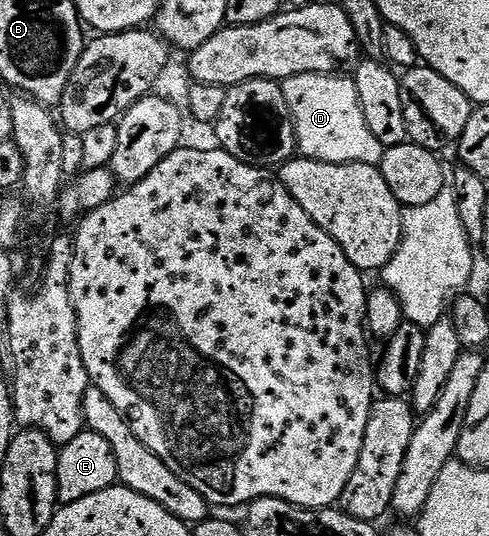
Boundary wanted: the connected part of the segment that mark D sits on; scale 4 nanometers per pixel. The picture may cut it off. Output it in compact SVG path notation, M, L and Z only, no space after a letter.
M299 74L283 79L282 85L296 129L296 149L303 157L330 164L353 162L379 166L384 159L386 147L378 140L378 136L374 136L374 132L370 132L366 116L362 116L362 104L358 100L355 77L344 74Z

